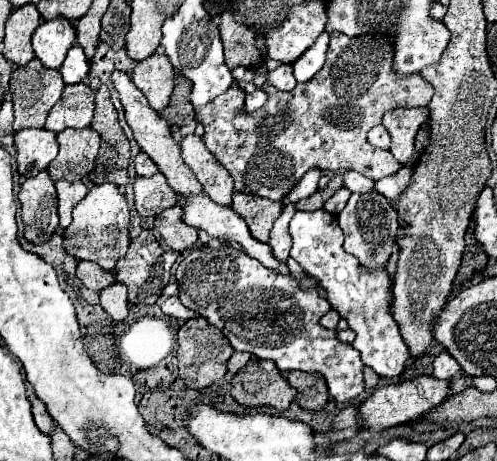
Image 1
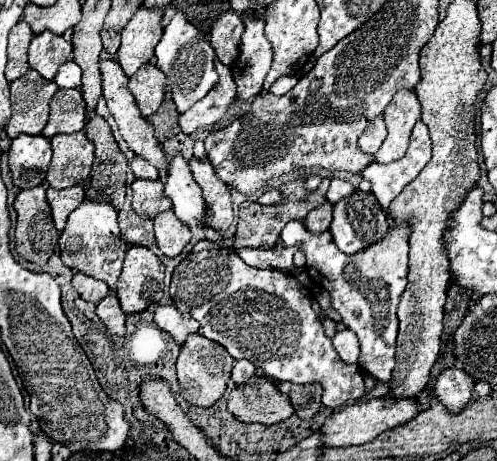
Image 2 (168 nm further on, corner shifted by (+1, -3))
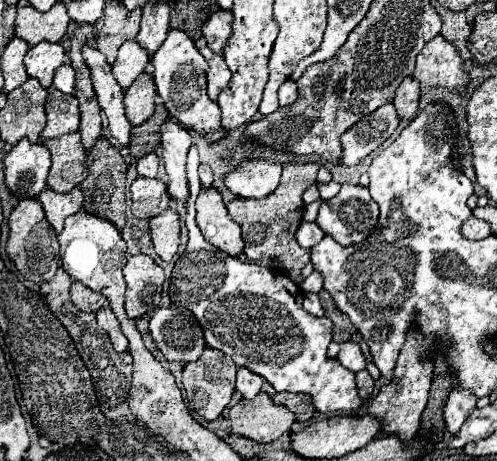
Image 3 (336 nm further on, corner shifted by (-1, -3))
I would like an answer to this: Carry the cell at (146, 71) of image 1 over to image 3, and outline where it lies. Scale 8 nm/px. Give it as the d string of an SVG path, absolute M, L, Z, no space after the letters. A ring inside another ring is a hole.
M141 73L133 81L133 85L125 91L125 113L131 125L141 125L153 115L155 99L157 99L157 89L153 77Z

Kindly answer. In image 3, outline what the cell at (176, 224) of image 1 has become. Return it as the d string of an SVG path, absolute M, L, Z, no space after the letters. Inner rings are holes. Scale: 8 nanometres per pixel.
M171 209L159 213L151 221L151 239L157 255L163 261L171 261L177 255L179 249L179 239L181 239L181 225L179 225L179 215Z

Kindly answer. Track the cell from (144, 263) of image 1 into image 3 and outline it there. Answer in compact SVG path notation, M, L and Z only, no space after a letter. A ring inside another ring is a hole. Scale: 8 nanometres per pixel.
M143 253L129 257L123 267L123 275L127 281L125 293L125 311L129 319L139 319L145 313L151 313L159 307L161 287L165 281L163 269Z

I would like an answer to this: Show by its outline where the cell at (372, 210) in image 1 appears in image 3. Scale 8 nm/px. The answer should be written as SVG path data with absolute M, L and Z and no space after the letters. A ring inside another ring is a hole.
M345 183L345 185L341 185L341 191L333 199L321 203L317 223L325 231L325 235L333 237L337 243L341 243L345 247L357 245L361 241L365 241L375 231L375 227L379 223L379 207L371 199L367 187Z

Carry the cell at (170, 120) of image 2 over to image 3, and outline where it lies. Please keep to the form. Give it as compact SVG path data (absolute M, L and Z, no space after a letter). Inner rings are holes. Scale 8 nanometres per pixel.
M161 103L161 105L157 105L155 113L145 123L131 129L133 141L131 141L129 149L131 149L133 157L143 157L143 155L147 155L159 147L159 127L167 119L169 119L169 111Z

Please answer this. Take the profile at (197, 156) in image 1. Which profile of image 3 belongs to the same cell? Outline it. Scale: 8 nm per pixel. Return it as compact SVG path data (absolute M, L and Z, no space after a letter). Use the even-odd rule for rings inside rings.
M215 187L201 189L197 197L197 225L209 243L229 255L235 257L243 251L241 227L229 217L223 197Z

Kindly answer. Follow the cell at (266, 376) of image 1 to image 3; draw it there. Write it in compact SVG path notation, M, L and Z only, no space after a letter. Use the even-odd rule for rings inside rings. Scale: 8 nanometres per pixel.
M267 393L255 395L255 399L241 399L229 411L231 429L237 435L249 437L257 443L269 443L287 433L295 421L295 415L287 407L273 403Z

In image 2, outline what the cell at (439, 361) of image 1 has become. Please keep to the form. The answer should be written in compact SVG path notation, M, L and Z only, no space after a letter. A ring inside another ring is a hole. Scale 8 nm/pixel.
M445 369L435 383L435 395L449 413L461 413L473 399L473 385L475 381L469 373L461 369Z

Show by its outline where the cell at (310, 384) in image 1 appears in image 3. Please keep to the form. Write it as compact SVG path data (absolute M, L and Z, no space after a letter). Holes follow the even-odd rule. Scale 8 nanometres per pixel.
M283 391L283 393L275 393L271 399L293 411L297 421L309 421L315 415L315 407L311 407L311 399L307 399L307 395Z

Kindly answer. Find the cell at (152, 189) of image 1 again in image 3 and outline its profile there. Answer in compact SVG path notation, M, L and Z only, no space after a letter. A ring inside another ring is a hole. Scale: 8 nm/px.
M139 177L131 185L131 211L139 219L151 219L169 207L169 193L167 185L159 179L145 179Z

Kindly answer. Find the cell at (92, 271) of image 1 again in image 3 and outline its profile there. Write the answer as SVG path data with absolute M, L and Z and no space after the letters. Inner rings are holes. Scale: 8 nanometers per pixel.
M75 281L71 285L71 301L73 301L73 305L77 309L81 309L81 311L93 311L93 313L107 305L107 297L105 295L99 295L97 291L91 291L89 287L85 287L79 281Z

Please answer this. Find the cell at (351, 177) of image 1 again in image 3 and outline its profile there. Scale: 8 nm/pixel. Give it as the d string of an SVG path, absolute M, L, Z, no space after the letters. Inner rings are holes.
M329 181L329 183L319 183L319 193L323 201L329 201L331 197L335 197L339 193L339 183L337 181Z

